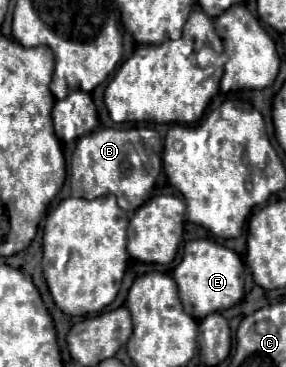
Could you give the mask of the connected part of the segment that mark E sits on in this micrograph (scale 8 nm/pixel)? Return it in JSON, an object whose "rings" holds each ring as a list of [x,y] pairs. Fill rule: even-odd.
{"rings":[[[191,240],[183,248],[183,260],[173,270],[173,280],[179,288],[183,308],[193,318],[201,320],[207,314],[223,312],[243,298],[243,260],[233,250],[213,240]]]}

